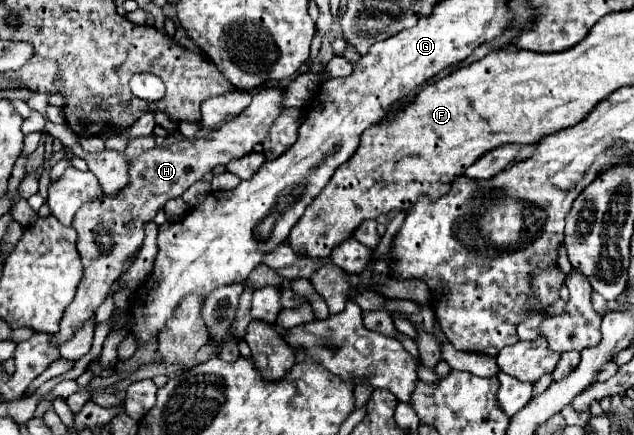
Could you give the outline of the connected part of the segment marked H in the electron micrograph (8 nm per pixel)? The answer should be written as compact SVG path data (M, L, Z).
M282 88L258 90L252 94L252 104L246 110L242 110L236 118L224 122L222 126L214 128L206 136L194 140L182 138L142 152L128 164L130 180L120 192L112 196L102 194L100 198L84 204L76 212L72 228L78 232L76 246L84 264L84 276L78 284L72 304L64 312L60 332L50 336L56 346L60 346L60 342L66 342L70 334L74 334L76 326L82 326L86 318L94 316L94 310L104 302L108 294L108 286L112 286L112 282L120 276L120 266L124 264L124 258L128 258L132 250L142 246L144 224L152 222L158 210L162 210L168 200L182 196L206 172L212 172L214 166L228 164L230 160L250 154L254 146L268 136L268 130L276 116L282 114L282 96Z

